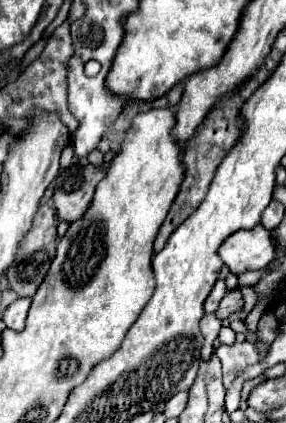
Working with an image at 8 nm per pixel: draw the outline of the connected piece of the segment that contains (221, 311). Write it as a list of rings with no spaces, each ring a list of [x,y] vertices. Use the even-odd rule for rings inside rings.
[[[234,288],[234,292],[228,292],[224,296],[224,300],[220,302],[220,308],[216,310],[216,316],[220,316],[222,320],[228,318],[232,312],[240,312],[244,306],[244,298],[242,298],[242,292],[238,288]]]

